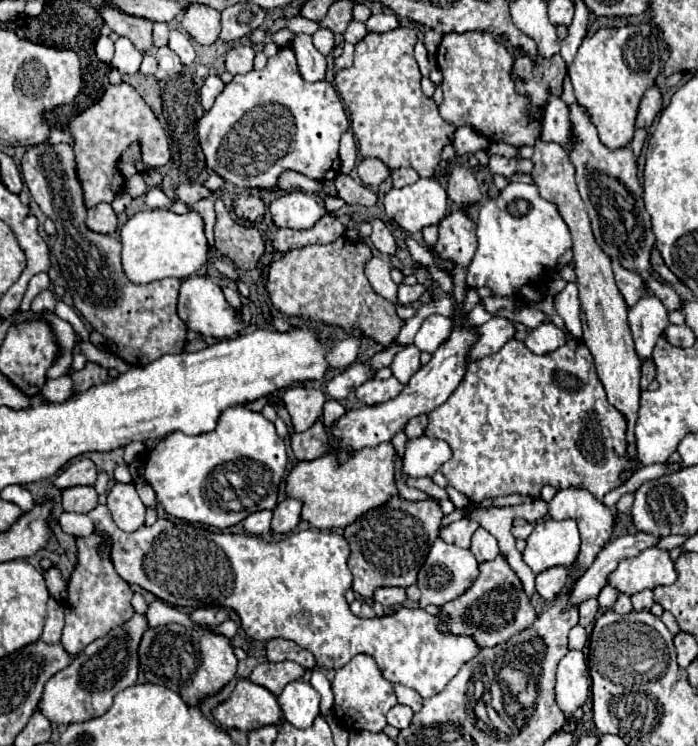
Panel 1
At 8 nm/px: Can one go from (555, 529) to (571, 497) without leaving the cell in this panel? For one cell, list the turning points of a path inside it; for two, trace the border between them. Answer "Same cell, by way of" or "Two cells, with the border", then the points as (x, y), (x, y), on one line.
Two cells, with the border (548, 516), (556, 520), (571, 518), (577, 522), (581, 546), (575, 564)

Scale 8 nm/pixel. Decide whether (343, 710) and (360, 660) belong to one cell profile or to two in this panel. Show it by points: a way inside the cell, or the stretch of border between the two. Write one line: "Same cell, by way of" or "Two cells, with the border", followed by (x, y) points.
Same cell, by way of (362, 675)

